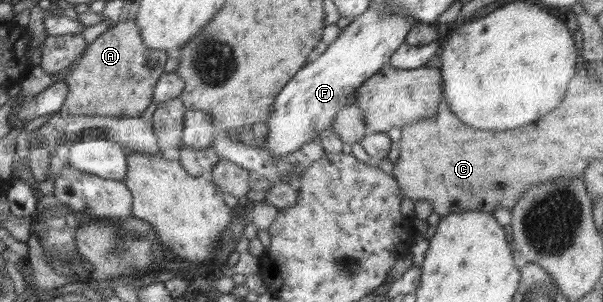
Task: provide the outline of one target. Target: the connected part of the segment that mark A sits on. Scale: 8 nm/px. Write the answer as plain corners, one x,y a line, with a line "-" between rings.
120,19
101,33
80,55
63,83
69,88
60,113
138,117
153,100
153,88
164,73
170,53
143,43
136,20

